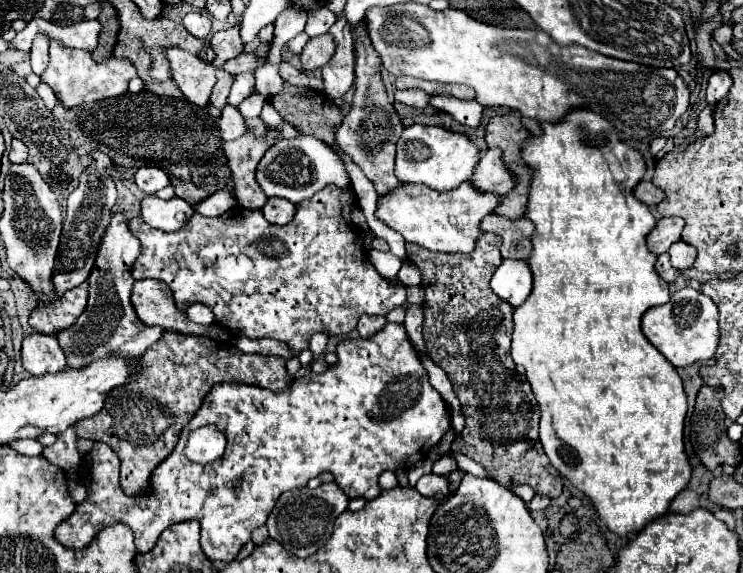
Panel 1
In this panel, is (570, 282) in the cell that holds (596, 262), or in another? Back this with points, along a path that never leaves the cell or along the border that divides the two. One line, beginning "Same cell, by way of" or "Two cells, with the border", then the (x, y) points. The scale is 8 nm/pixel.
Same cell, by way of (584, 273)

